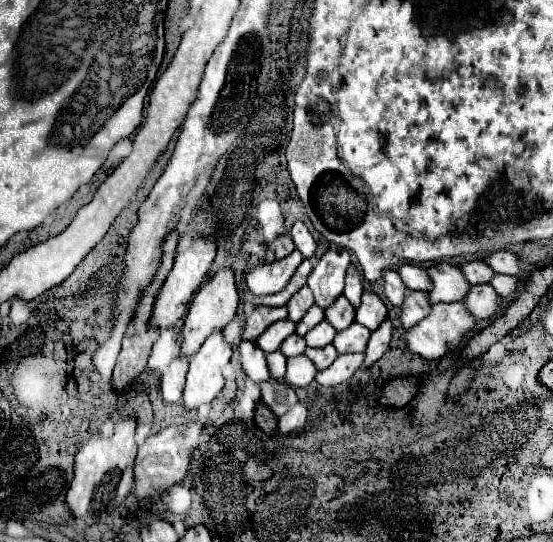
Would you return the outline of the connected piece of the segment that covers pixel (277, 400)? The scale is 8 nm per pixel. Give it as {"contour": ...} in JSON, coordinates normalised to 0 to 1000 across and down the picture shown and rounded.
{"contour":[[[503,701],[470,705],[470,723],[474,723],[474,742],[499,768],[510,768],[528,745],[539,742],[539,734],[532,727],[532,716],[521,712],[517,705],[503,705]]]}

